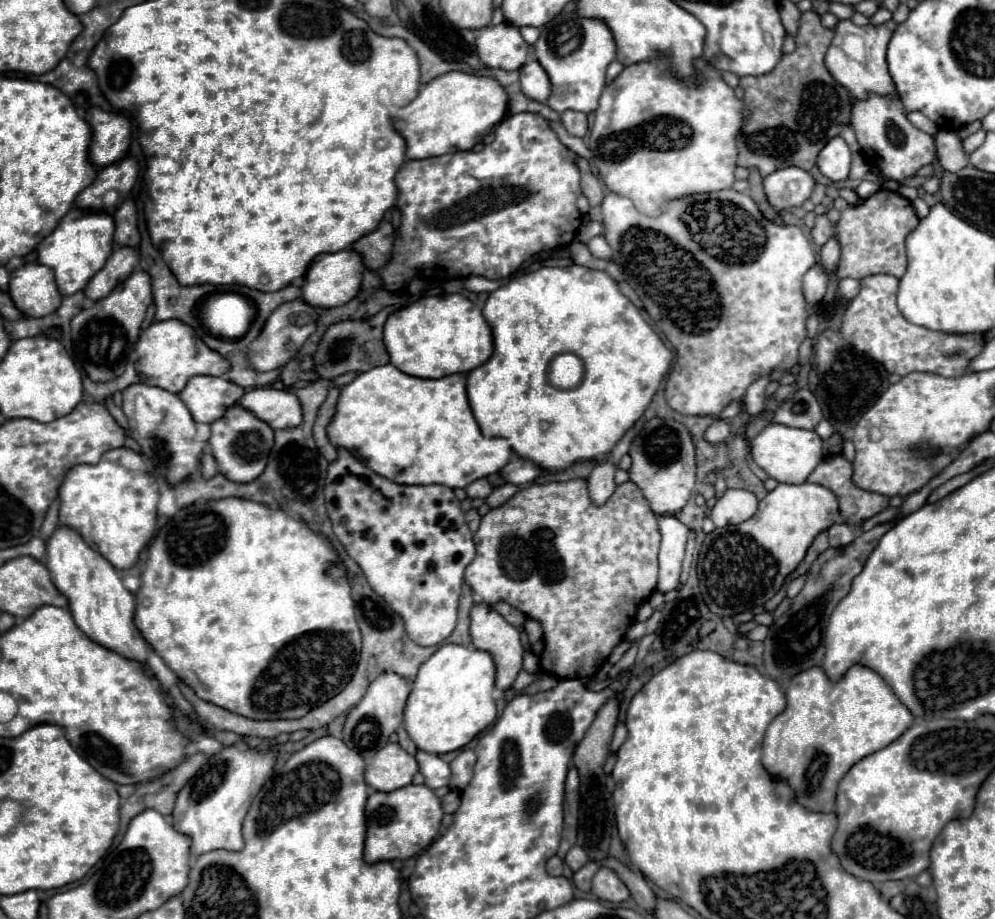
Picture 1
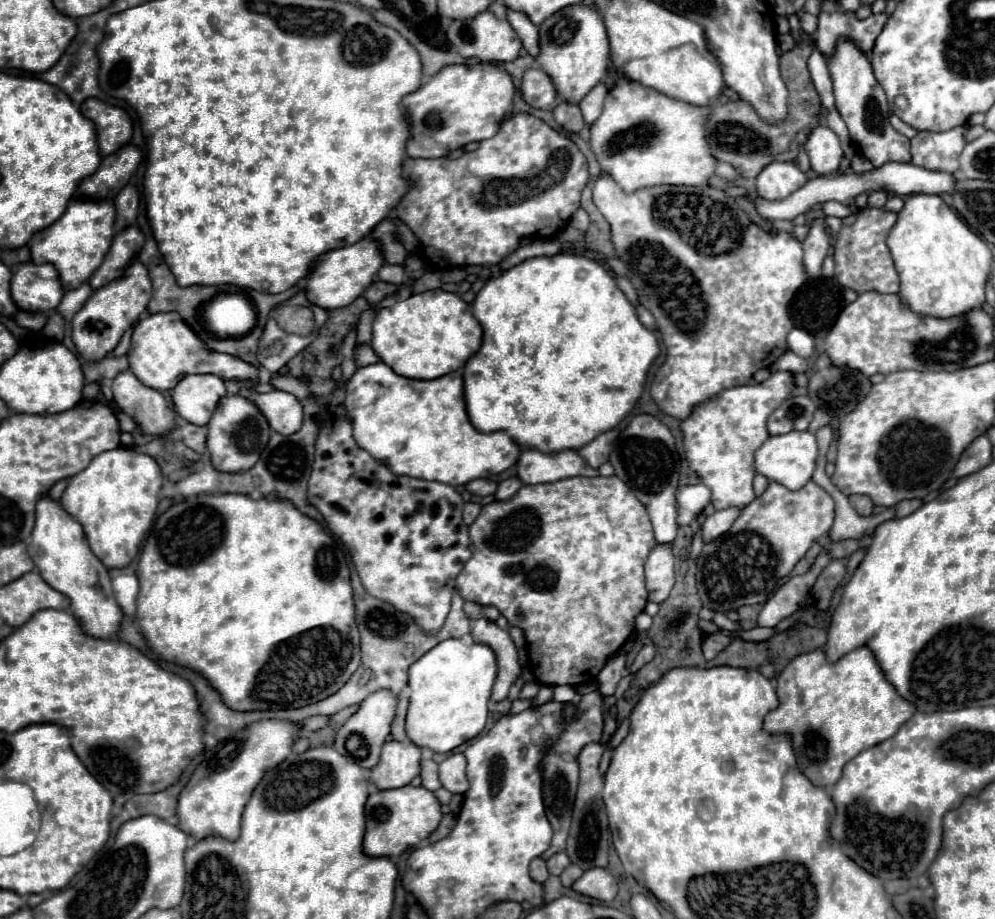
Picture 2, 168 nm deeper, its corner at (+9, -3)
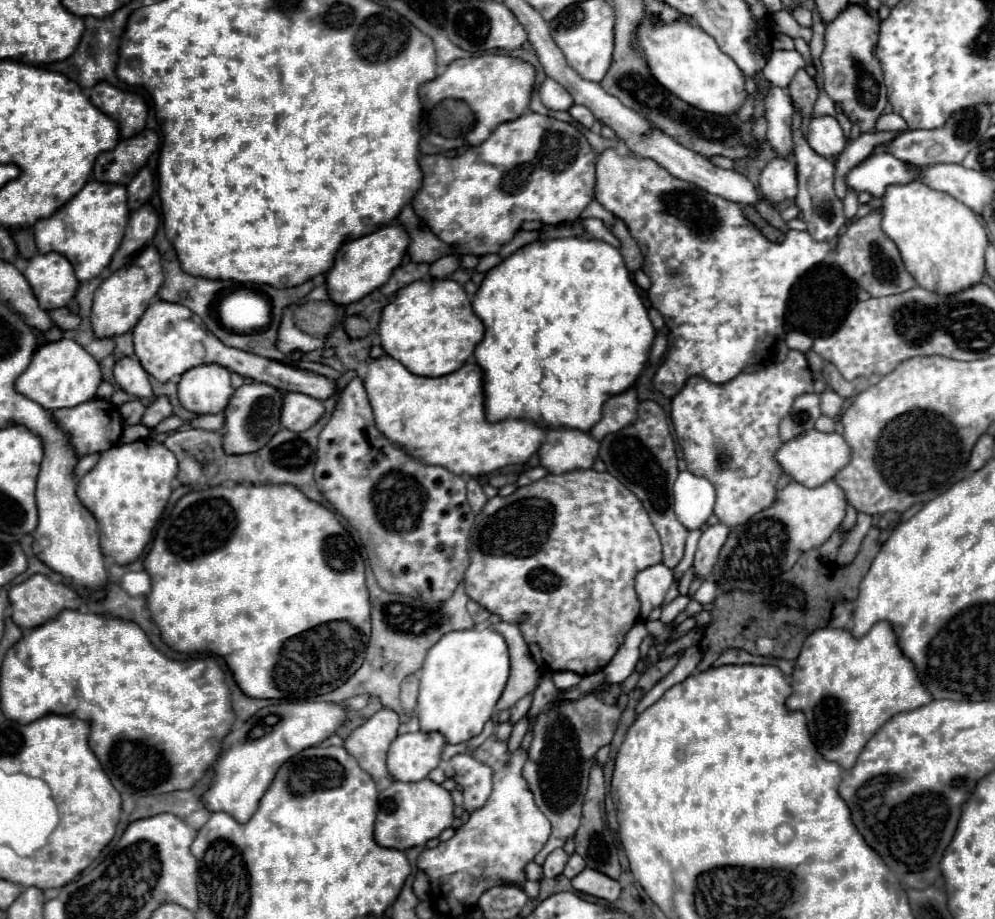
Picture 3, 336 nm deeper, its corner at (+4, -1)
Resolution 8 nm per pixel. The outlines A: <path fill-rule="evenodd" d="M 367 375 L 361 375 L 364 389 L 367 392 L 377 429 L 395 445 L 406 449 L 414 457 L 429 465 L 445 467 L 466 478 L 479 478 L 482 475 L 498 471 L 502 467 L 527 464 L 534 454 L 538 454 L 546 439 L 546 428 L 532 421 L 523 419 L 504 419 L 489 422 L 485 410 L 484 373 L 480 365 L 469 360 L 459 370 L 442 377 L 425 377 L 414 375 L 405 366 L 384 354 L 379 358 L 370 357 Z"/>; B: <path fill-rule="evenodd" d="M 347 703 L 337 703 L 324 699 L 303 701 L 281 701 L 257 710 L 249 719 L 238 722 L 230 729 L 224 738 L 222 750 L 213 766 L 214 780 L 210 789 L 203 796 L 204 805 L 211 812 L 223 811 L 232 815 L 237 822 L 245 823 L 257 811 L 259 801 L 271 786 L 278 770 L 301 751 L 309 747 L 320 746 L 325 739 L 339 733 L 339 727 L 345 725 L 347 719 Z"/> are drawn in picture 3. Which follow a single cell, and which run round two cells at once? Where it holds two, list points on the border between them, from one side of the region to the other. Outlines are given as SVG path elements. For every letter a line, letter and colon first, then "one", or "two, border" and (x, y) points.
A: one
B: one

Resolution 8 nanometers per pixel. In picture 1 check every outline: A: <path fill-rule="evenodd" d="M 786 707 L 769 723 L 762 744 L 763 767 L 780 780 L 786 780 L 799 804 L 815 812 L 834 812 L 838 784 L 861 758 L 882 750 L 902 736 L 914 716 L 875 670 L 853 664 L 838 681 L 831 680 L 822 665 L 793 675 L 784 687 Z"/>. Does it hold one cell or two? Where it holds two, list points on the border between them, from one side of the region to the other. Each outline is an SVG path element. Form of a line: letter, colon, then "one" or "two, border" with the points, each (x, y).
A: one

